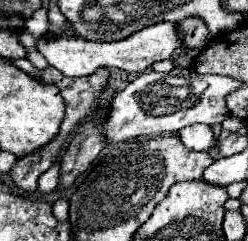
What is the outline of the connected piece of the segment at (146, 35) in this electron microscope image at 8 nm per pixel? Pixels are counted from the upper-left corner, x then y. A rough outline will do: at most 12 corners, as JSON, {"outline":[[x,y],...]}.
{"outline":[[177,24],[147,26],[119,42],[39,38],[65,76],[99,66],[145,72],[181,48]]}

